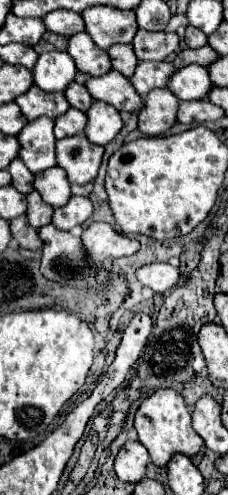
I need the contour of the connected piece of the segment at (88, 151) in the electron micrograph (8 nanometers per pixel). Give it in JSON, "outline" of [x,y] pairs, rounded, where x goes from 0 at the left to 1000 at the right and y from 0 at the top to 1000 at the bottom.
{"outline":[[[333,271],[246,283],[246,331],[289,343],[307,372],[386,372],[421,360],[456,299]]]}

